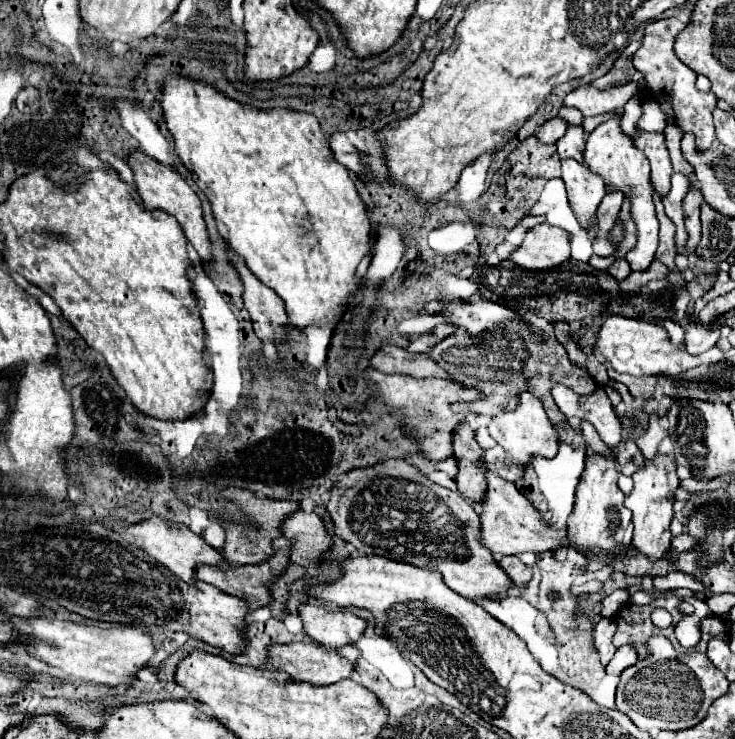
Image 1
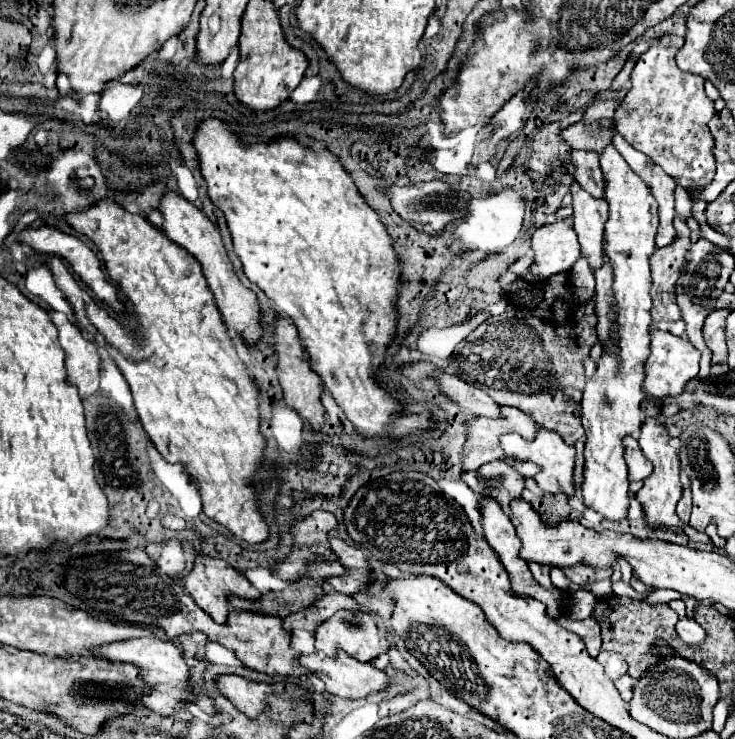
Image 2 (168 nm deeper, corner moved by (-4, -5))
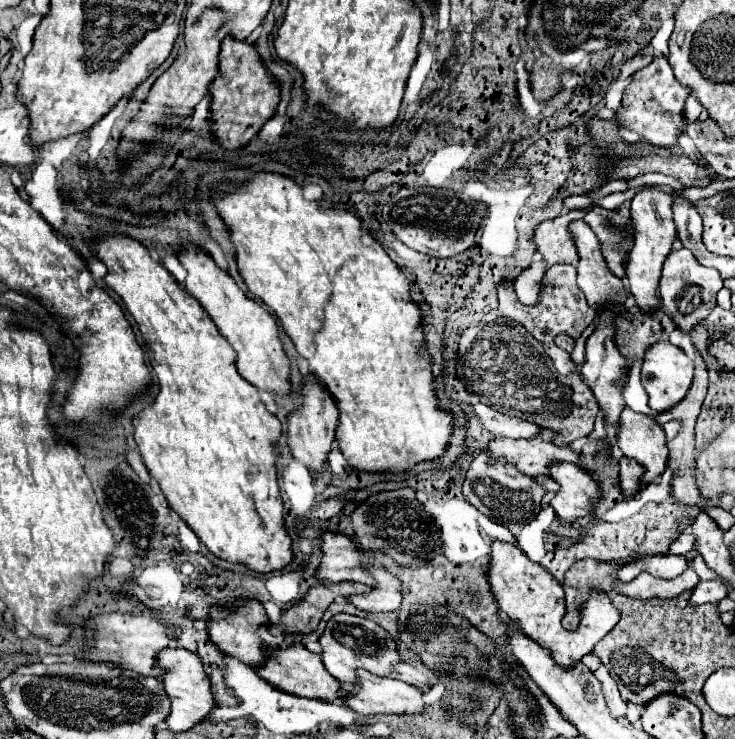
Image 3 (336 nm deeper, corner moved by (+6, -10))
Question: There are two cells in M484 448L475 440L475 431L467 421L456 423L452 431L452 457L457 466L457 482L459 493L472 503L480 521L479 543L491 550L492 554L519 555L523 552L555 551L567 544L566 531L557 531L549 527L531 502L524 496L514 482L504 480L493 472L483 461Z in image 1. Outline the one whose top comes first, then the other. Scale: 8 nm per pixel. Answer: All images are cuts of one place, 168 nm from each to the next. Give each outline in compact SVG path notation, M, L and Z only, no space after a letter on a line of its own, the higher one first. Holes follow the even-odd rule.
M467 421L456 423L452 431L452 457L457 466L455 482L459 493L470 502L480 502L484 496L484 473L477 465L483 456L484 448L475 440L473 427Z
M484 461L477 463L483 470L485 489L484 496L480 502L471 502L474 511L478 514L480 521L479 543L491 550L492 554L519 555L523 552L545 552L555 551L563 544L567 544L568 534L566 531L557 531L549 527L549 523L542 519L531 502L524 496L514 482L504 480L493 472Z

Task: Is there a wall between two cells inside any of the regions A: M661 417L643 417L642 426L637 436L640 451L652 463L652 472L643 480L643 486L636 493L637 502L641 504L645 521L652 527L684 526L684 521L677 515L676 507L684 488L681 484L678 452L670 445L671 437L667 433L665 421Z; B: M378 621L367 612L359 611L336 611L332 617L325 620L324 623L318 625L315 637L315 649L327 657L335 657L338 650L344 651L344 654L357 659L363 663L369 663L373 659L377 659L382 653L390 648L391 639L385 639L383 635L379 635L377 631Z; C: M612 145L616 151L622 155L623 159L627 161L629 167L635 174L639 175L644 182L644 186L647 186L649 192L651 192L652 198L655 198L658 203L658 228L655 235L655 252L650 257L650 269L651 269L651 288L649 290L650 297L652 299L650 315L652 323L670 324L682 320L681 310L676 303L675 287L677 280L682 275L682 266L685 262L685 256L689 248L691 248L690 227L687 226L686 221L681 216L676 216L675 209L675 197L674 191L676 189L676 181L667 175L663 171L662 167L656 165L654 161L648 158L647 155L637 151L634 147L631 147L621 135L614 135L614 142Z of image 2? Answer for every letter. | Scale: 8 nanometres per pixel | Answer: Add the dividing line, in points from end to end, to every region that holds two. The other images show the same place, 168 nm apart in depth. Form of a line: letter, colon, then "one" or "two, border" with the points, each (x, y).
A: one
B: one
C: two, border (675, 215), (673, 226), (676, 236), (674, 240), (666, 246), (656, 248)

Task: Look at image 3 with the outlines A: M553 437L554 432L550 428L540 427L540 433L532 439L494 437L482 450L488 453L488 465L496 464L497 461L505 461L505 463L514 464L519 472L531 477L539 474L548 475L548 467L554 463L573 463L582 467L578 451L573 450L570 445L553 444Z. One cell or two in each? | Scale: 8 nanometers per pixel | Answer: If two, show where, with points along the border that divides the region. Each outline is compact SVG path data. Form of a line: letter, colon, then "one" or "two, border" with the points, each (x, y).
A: one

